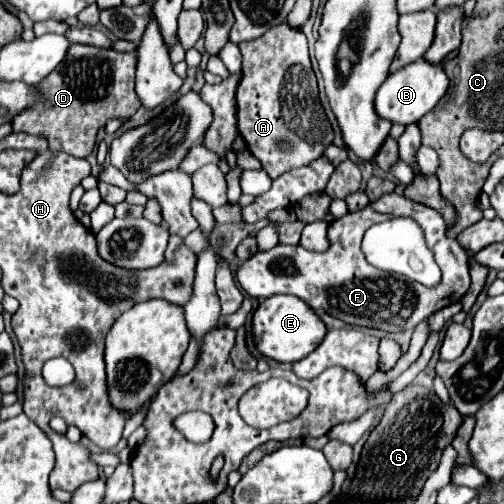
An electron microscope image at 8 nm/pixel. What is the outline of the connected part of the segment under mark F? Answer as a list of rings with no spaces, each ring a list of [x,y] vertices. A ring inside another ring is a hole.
[[[391,192],[359,212],[349,212],[347,216],[333,220],[327,232],[330,246],[325,252],[309,252],[301,246],[277,244],[267,252],[257,252],[245,264],[241,264],[237,270],[237,278],[241,288],[251,298],[263,300],[275,294],[293,294],[307,302],[311,308],[323,308],[325,312],[345,320],[347,324],[379,328],[385,332],[411,330],[437,310],[459,302],[465,294],[467,252],[459,246],[457,240],[449,240],[445,230],[445,220],[435,208],[429,208],[425,204],[407,200],[405,196]],[[395,216],[411,216],[413,220],[419,220],[419,226],[425,230],[427,244],[437,256],[439,268],[443,270],[443,280],[439,286],[427,288],[405,276],[377,270],[365,260],[361,252],[361,240],[365,230],[373,224],[391,220]]]

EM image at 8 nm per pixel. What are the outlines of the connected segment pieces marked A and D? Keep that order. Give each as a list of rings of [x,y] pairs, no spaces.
[[[281,22],[269,28],[263,36],[241,42],[239,50],[243,56],[243,70],[241,70],[241,82],[237,86],[237,128],[249,152],[261,160],[263,170],[267,170],[271,178],[283,174],[283,170],[291,170],[319,158],[323,150],[329,144],[333,144],[335,132],[319,102],[317,78],[311,68],[305,34],[297,28],[291,28],[287,22]]]
[[[71,44],[69,56],[37,86],[41,102],[15,116],[13,130],[45,136],[53,152],[67,152],[75,158],[89,156],[97,142],[97,130],[103,128],[109,118],[129,118],[141,106],[133,90],[135,62],[135,54]]]

